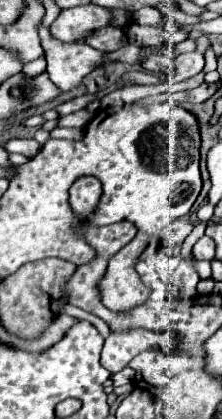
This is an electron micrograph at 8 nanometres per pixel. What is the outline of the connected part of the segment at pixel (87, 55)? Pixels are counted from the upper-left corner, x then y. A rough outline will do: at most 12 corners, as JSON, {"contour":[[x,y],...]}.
{"contour":[[39,23],[47,73],[71,91],[103,61],[135,63],[159,47],[125,45],[113,53],[55,39]]}

